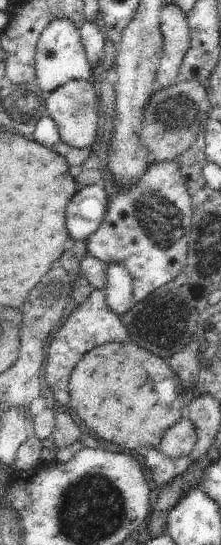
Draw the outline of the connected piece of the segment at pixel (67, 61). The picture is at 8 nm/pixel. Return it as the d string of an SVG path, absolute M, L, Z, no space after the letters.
M70 18L52 20L40 34L35 50L35 83L44 92L50 94L68 80L92 80L93 67L87 60L79 29Z

